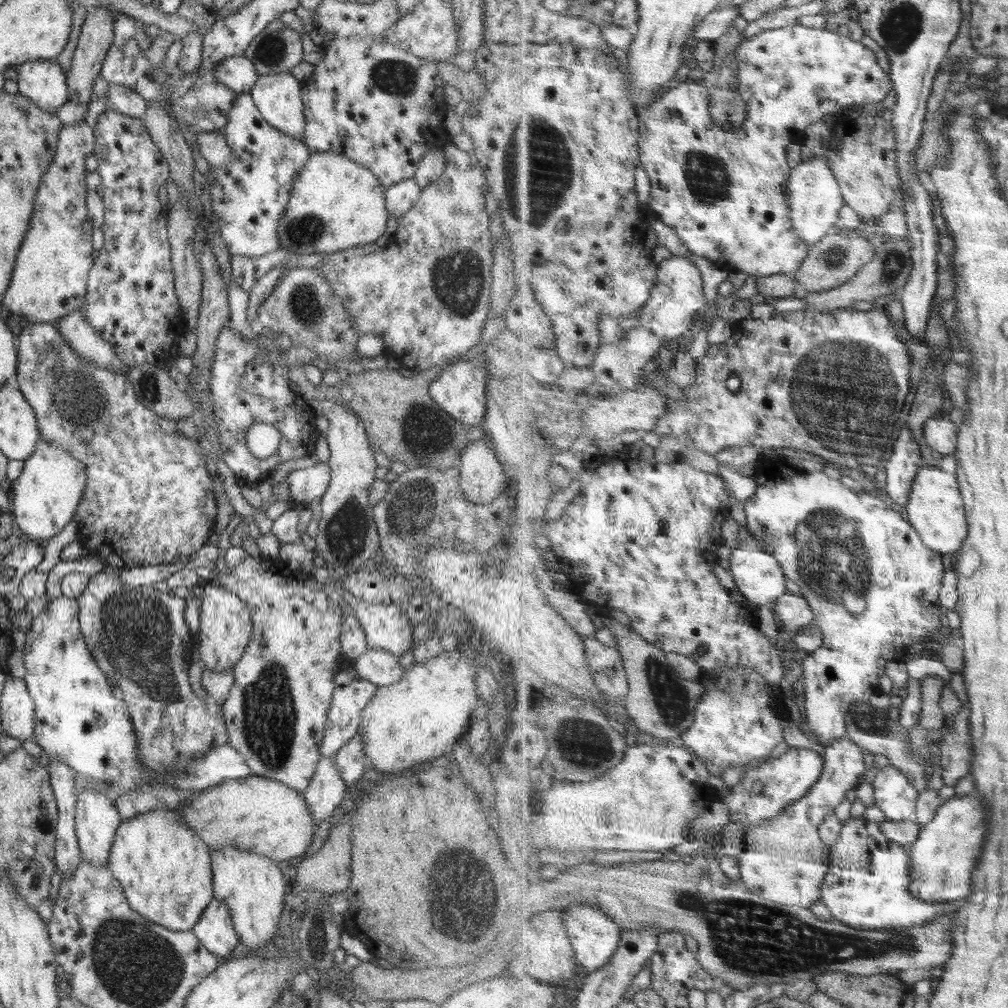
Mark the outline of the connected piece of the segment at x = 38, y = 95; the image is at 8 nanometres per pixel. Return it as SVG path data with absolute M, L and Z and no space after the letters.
M27 60L16 70L19 93L42 110L56 112L69 100L67 75L56 60Z

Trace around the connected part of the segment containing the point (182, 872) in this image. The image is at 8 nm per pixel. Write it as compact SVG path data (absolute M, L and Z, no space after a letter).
M160 807L148 813L122 820L108 854L107 867L112 871L128 904L134 912L170 930L188 931L198 922L213 899L211 855L206 843L183 820L179 809Z

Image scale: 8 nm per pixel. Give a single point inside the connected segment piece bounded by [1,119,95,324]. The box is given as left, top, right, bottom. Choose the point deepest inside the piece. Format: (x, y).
(49, 281)

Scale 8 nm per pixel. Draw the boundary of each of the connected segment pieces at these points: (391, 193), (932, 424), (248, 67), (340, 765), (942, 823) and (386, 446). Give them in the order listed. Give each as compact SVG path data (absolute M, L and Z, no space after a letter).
M413 178L388 186L384 191L388 214L399 219L418 202L421 190Z
M948 417L931 418L925 425L928 444L942 454L956 454L959 449L959 426Z
M240 55L226 56L224 60L219 60L219 65L209 77L227 86L237 95L249 93L258 80L259 74L255 69L254 63Z
M357 733L350 743L342 746L335 755L335 765L340 770L340 777L348 787L357 783L364 775L364 768L370 766L370 759L364 753L364 739L362 733Z
M972 793L969 795L954 796L938 810L936 818L929 822L911 847L912 872L911 892L916 898L924 902L956 902L959 909L968 901L971 895L971 882L974 881L974 872L978 869L979 861L987 849L987 840L991 834L991 809L984 805L982 794Z
M393 366L388 370L365 370L364 372L352 372L344 375L345 379L341 381L336 390L335 395L341 404L351 408L354 413L356 413L363 422L364 428L367 431L368 442L371 444L372 448L382 452L385 454L387 458L391 461L400 460L408 467L413 466L421 466L428 467L431 469L458 469L460 464L461 452L468 446L468 442L472 442L472 440L480 440L482 438L482 430L480 428L476 428L476 426L468 425L466 428L466 424L462 424L458 422L456 419L452 418L439 404L436 404L432 400L432 397L429 395L429 388L426 384L418 384L418 382L414 382L414 378L405 378L398 372L398 368Z

